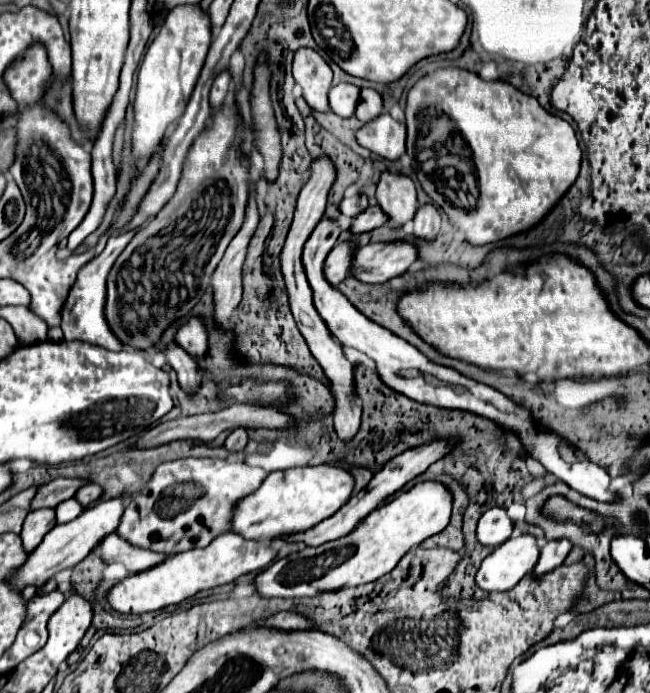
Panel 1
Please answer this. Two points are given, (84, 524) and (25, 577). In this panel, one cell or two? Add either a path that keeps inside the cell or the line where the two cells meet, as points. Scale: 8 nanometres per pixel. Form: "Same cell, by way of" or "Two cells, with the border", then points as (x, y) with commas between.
Same cell, by way of (34, 567)

